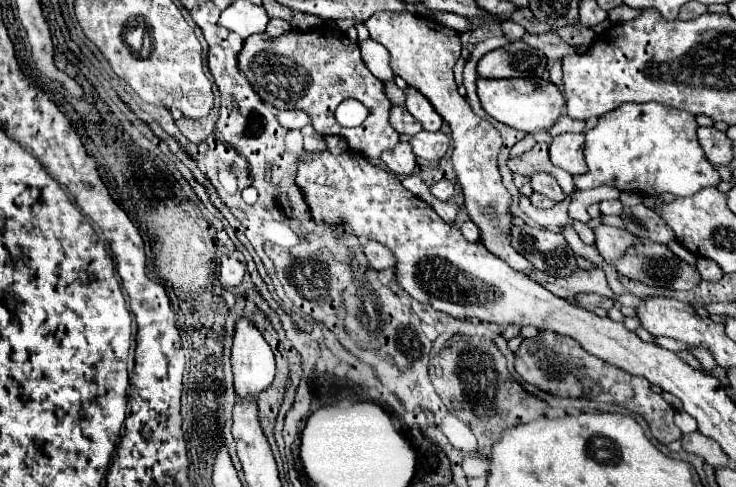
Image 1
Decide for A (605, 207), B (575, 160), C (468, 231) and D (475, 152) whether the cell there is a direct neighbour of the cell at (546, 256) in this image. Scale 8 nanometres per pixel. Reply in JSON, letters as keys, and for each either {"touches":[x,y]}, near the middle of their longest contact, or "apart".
{"A":"apart","B":"apart","C":"apart","D":{"touches":[532,263]}}

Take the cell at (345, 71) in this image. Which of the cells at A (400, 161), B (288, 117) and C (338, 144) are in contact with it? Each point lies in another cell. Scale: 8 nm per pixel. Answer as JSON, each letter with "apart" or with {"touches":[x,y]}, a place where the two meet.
{"A":{"touches":[390,149]},"B":{"touches":[296,109]},"C":{"touches":[339,136]}}

